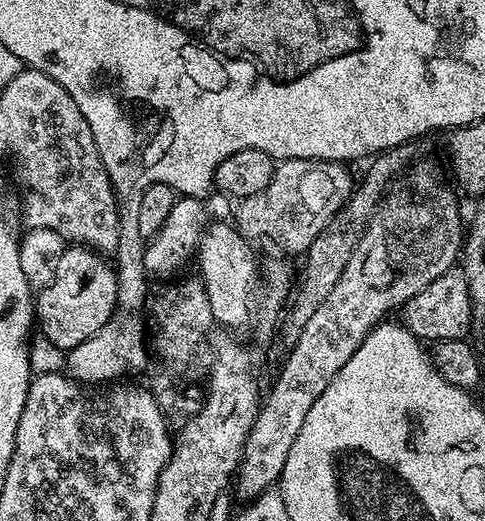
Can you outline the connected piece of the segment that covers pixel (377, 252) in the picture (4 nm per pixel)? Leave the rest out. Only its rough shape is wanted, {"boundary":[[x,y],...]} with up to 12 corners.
{"boundary":[[424,160],[389,187],[287,349],[234,473],[279,481],[326,386],[387,312],[459,261],[466,228]]}

